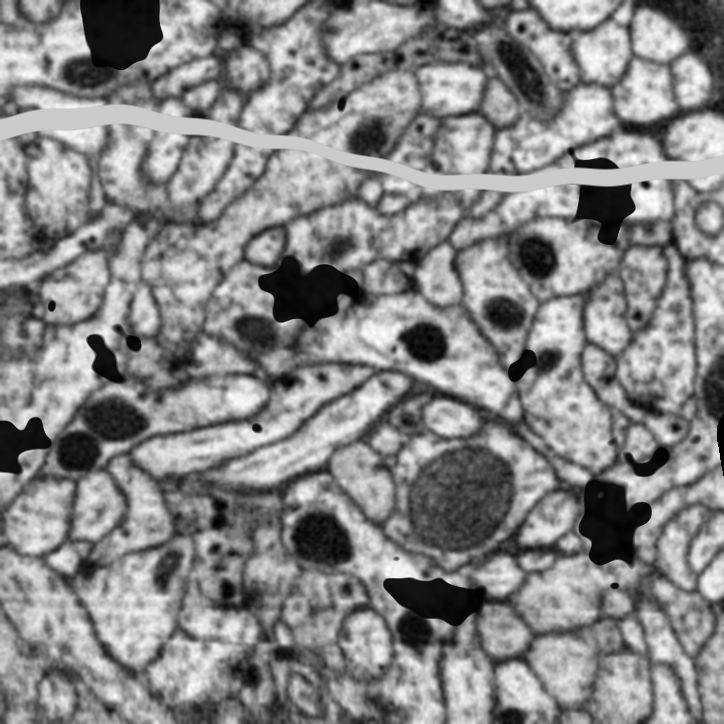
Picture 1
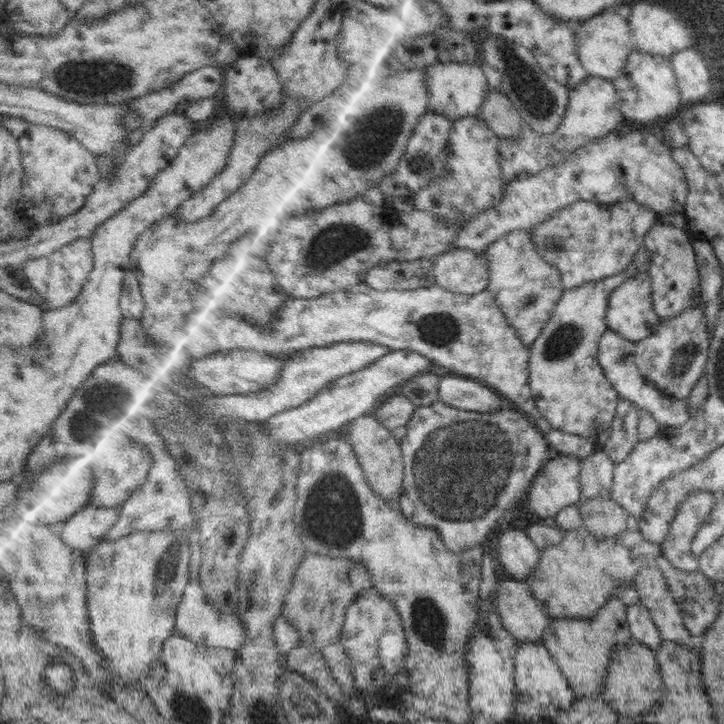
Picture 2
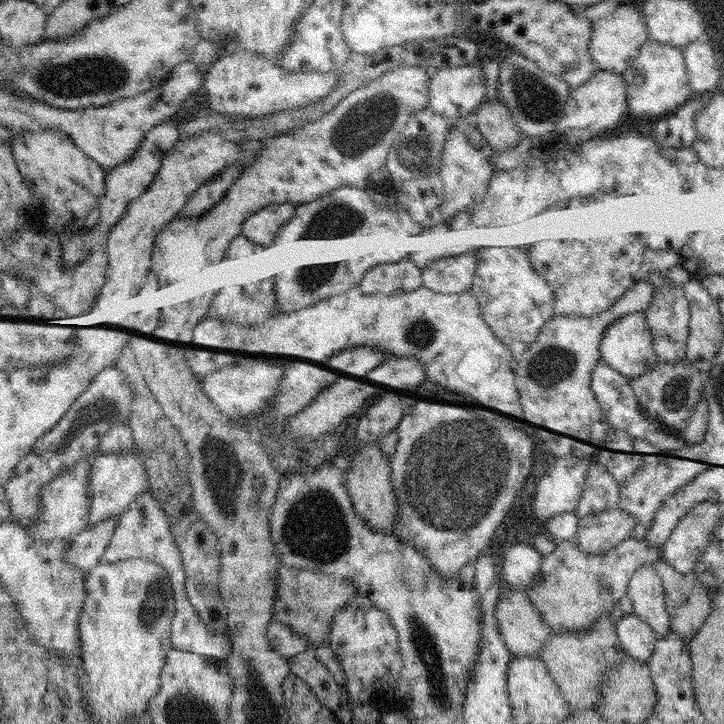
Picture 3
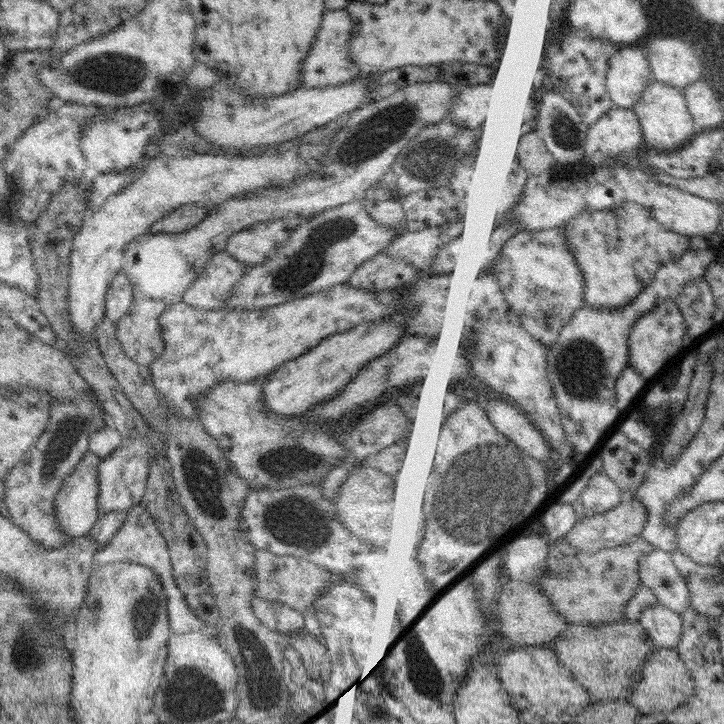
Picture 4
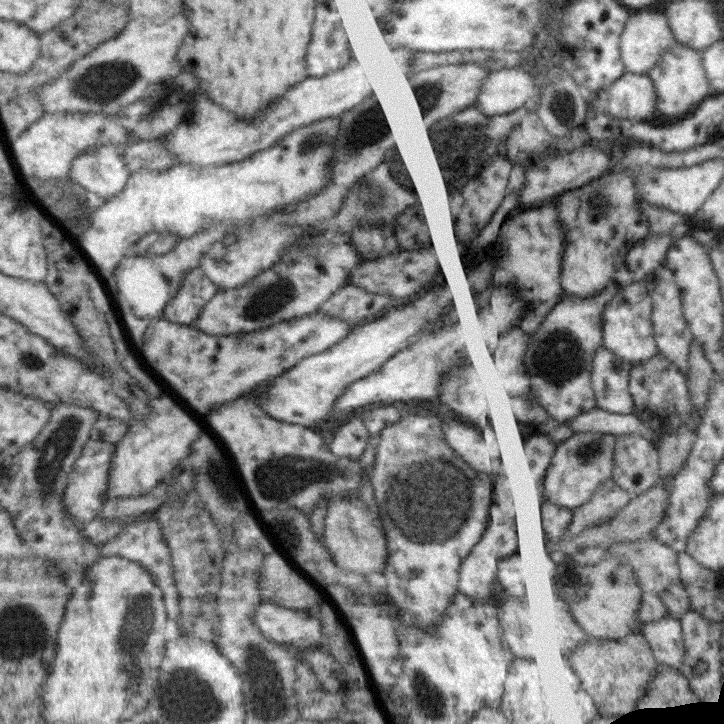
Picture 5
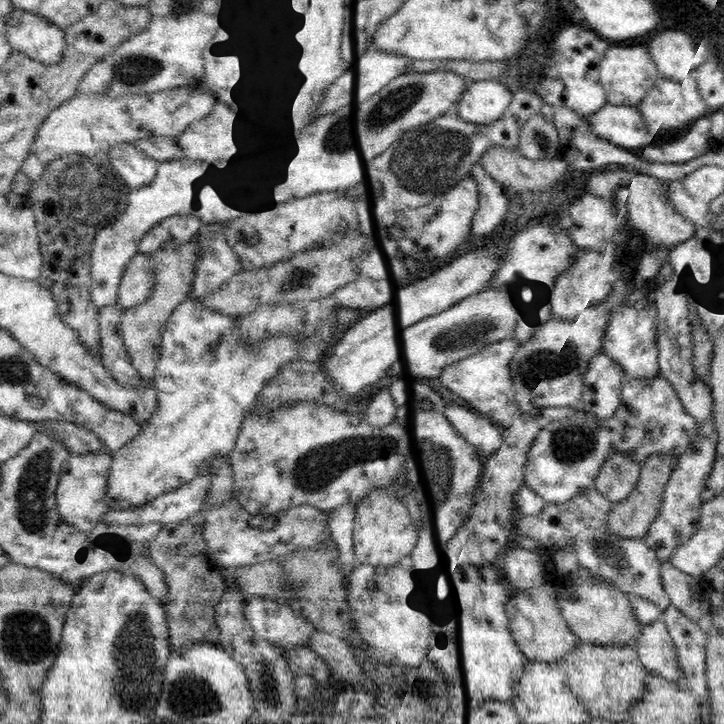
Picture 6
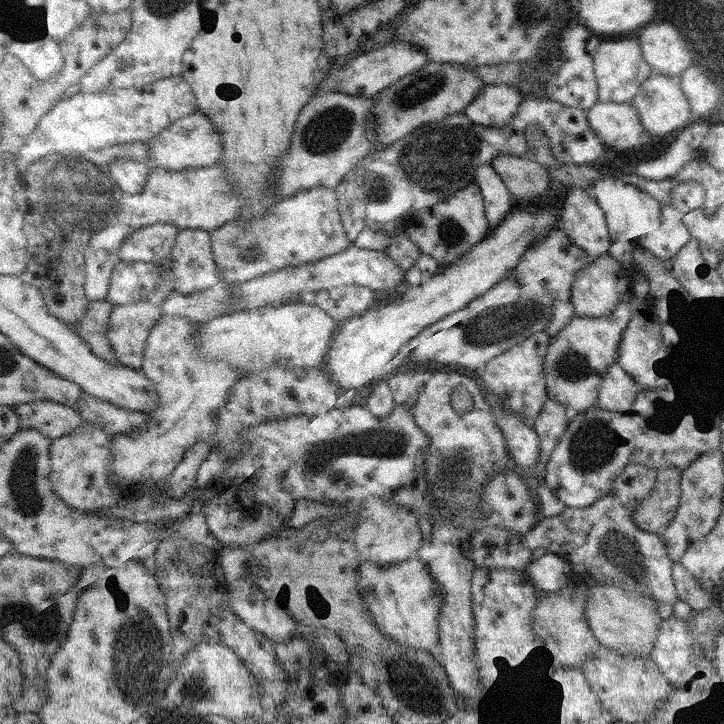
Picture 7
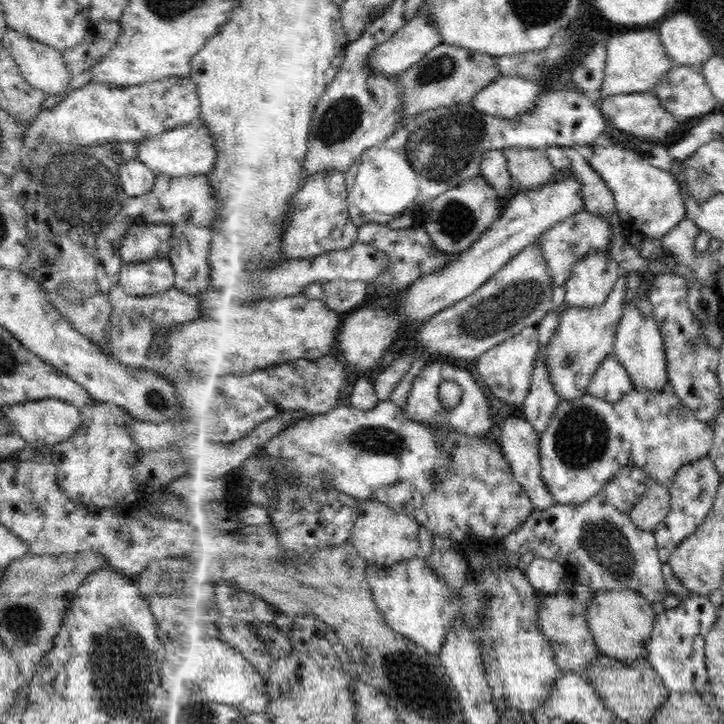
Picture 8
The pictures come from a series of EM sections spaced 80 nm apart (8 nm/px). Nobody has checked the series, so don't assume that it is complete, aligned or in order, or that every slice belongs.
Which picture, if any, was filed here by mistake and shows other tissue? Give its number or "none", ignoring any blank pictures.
none

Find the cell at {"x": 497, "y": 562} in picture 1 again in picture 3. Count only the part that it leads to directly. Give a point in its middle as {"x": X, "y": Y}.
{"x": 521, "y": 564}

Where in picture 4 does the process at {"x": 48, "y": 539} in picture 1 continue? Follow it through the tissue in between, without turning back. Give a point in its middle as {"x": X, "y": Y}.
{"x": 78, "y": 508}

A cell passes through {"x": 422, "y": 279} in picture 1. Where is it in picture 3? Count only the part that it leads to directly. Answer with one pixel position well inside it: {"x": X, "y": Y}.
{"x": 453, "y": 276}

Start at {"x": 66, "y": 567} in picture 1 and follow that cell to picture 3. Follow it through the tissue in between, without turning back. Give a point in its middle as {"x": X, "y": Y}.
{"x": 85, "y": 550}

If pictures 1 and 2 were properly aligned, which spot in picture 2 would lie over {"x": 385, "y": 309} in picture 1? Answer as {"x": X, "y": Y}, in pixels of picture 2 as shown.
{"x": 396, "y": 301}

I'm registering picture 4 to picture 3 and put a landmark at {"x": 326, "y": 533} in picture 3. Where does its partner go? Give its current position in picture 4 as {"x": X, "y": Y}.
{"x": 311, "y": 530}

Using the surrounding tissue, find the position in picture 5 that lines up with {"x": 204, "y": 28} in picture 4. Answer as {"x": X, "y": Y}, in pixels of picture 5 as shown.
{"x": 196, "y": 28}

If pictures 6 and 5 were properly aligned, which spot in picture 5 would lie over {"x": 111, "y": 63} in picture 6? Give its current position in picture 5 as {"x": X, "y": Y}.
{"x": 86, "y": 73}

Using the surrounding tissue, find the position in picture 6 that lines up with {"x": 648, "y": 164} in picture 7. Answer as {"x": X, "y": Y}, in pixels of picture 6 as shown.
{"x": 667, "y": 152}

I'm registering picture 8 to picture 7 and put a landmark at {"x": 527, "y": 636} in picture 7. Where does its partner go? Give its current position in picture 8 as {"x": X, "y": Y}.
{"x": 524, "y": 638}

